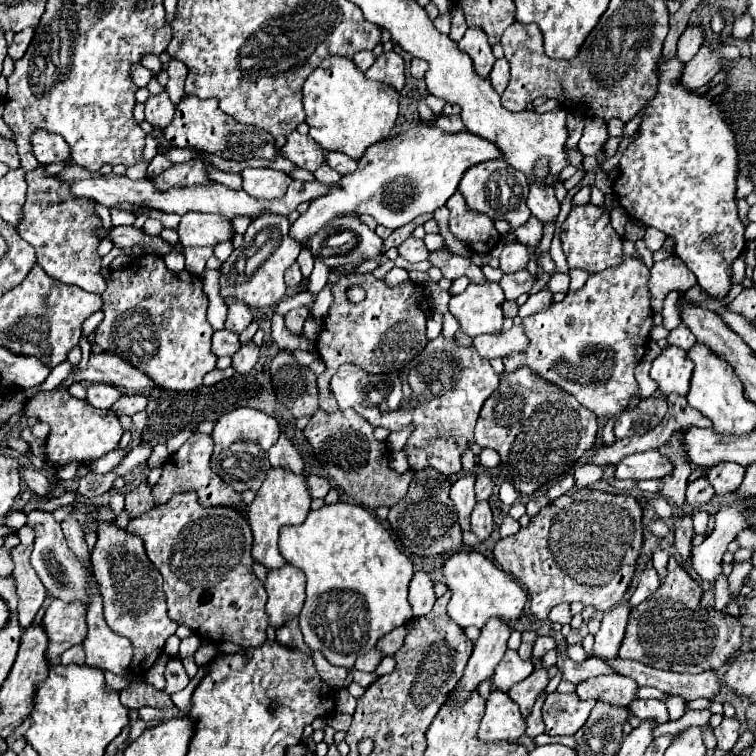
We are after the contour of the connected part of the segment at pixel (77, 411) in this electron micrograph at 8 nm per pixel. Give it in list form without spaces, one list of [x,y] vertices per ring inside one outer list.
[[[52,389],[52,391],[38,391],[32,399],[24,405],[26,417],[36,417],[38,421],[46,421],[50,425],[50,435],[44,445],[46,463],[54,469],[68,465],[72,461],[88,463],[100,459],[108,451],[120,447],[120,439],[124,429],[114,411],[94,409],[88,401],[76,399],[68,393],[68,389]]]

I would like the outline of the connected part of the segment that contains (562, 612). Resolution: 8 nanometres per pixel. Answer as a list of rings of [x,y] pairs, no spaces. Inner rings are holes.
[[[560,603],[556,605],[551,610],[548,619],[552,622],[561,623],[562,625],[570,624],[572,619],[570,605],[567,603]]]

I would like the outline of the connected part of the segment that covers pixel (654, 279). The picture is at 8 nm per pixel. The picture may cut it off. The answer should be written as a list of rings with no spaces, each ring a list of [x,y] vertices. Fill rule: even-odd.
[[[670,255],[664,261],[658,261],[652,265],[652,277],[650,277],[650,291],[652,291],[652,309],[658,313],[664,305],[666,291],[688,291],[698,281],[692,275],[692,271],[680,261],[680,257]]]

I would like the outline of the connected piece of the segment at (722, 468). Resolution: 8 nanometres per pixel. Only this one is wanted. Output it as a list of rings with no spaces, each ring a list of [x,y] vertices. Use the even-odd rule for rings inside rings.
[[[718,463],[718,465],[712,465],[708,469],[706,479],[714,487],[716,495],[726,495],[726,493],[732,493],[740,487],[744,473],[746,473],[746,467],[742,467],[742,465]]]

